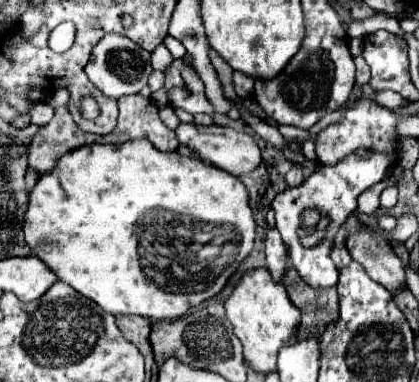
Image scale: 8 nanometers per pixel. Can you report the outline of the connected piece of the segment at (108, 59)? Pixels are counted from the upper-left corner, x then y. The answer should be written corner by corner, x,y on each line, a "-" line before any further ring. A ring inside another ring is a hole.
106,34
94,48
90,62
86,66
86,74
92,80
92,84
110,98
120,98
126,94
138,94
146,84
152,74
150,66
150,54
142,50
138,44
128,40
126,36
120,34
-
142,52
142,54
140,54

